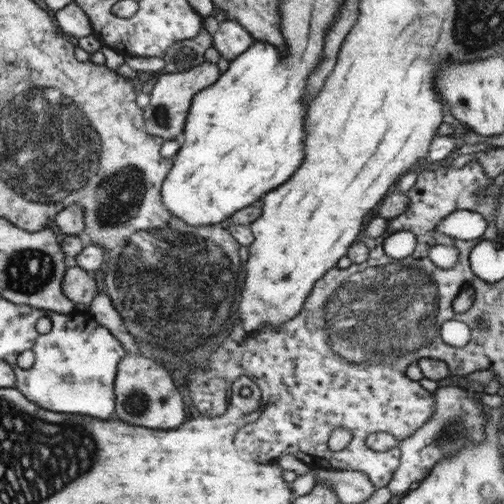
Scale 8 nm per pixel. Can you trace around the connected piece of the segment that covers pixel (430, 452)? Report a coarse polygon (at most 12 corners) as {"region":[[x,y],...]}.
{"region":[[437,387],[430,420],[399,442],[393,496],[465,442],[487,438],[483,408]]}

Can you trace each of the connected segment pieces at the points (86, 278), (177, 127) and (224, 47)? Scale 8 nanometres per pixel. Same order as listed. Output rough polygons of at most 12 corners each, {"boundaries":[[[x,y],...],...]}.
{"boundaries":[[[67,267],[62,287],[70,302],[92,305],[97,294],[92,274]],[[209,61],[160,75],[143,107],[150,135],[165,140],[184,129],[193,104],[185,94],[213,85]],[[221,21],[212,46],[233,60],[253,44],[238,22]]]}

